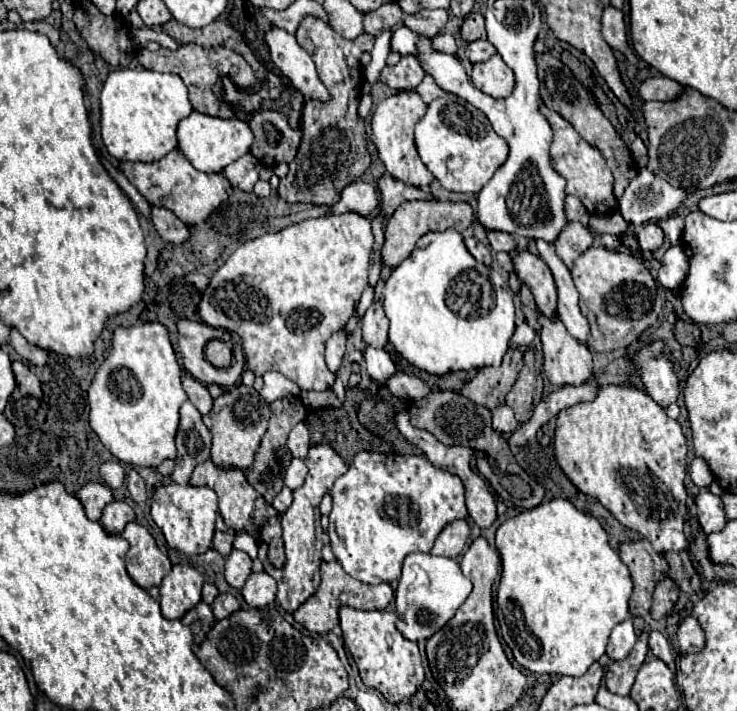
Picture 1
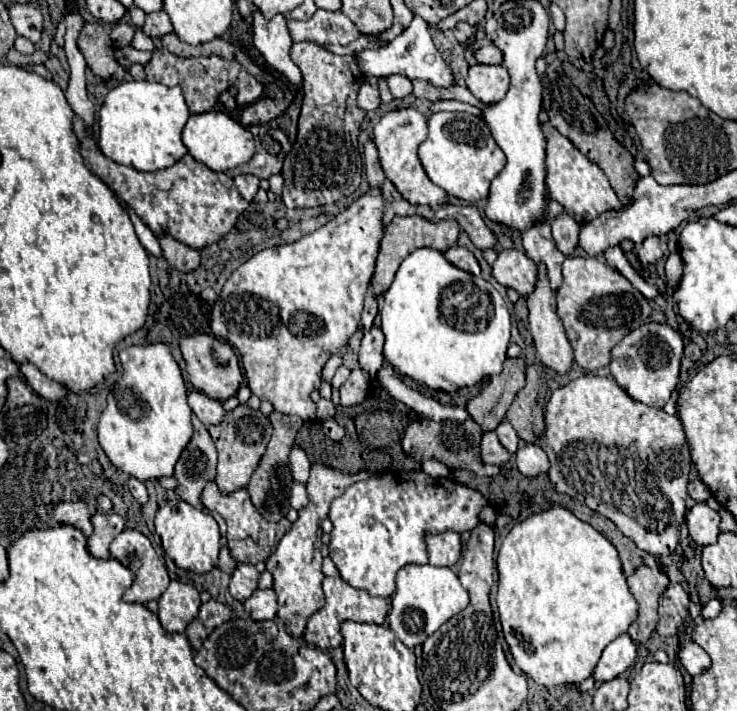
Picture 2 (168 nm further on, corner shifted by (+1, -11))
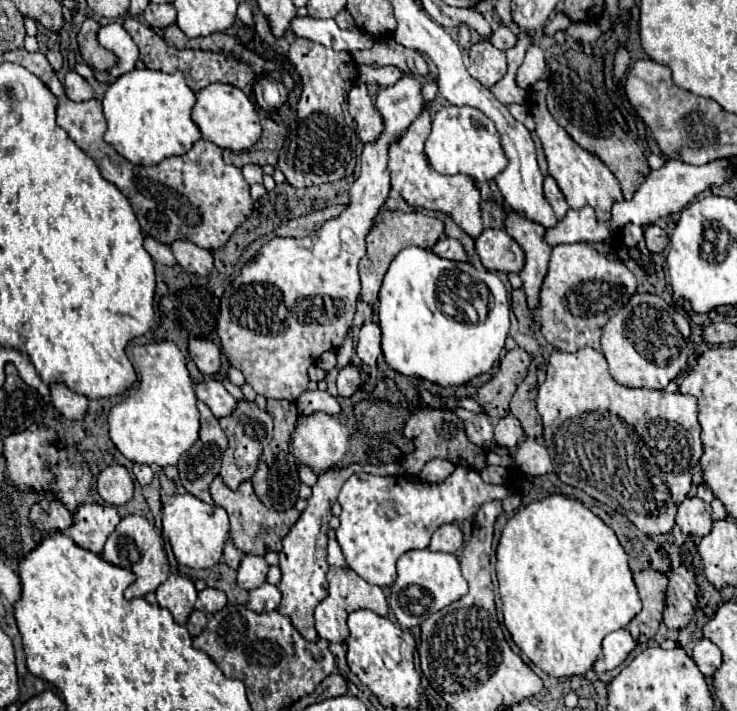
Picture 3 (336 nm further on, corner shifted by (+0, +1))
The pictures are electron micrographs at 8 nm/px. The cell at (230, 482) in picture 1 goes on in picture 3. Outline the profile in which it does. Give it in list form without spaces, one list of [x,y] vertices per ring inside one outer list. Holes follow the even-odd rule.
[[[215,476],[215,480],[211,482],[211,496],[215,500],[217,506],[223,506],[227,512],[229,512],[229,520],[231,520],[231,530],[229,530],[229,536],[235,544],[235,548],[239,548],[241,552],[245,554],[265,554],[265,552],[279,552],[281,544],[279,540],[283,538],[283,530],[277,534],[275,528],[275,512],[267,510],[259,498],[257,498],[255,492],[253,492],[253,486],[251,482],[243,482],[235,492],[229,490],[223,480],[219,476]],[[271,518],[273,518],[273,526],[271,526]]]

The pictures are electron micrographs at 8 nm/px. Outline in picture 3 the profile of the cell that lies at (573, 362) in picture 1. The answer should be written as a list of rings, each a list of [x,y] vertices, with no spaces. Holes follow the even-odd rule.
[[[509,210],[505,218],[505,232],[521,246],[525,254],[525,264],[519,276],[523,280],[523,290],[527,294],[529,308],[537,308],[539,290],[547,276],[551,256],[551,246],[543,242],[545,228],[541,224],[535,224],[533,220],[527,220],[521,212]]]

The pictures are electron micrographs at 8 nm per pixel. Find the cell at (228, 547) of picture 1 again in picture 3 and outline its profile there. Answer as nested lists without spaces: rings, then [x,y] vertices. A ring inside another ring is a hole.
[[[227,540],[227,544],[225,544],[225,552],[223,552],[223,558],[225,558],[225,562],[227,562],[229,568],[237,570],[237,568],[239,568],[239,562],[241,562],[241,558],[243,558],[243,552],[239,552],[239,550],[233,546],[233,542]]]

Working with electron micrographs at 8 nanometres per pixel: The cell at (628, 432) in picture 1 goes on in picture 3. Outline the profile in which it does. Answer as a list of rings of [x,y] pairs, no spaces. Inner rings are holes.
[[[555,350],[549,356],[545,382],[537,392],[537,412],[543,420],[543,446],[553,458],[553,470],[561,482],[583,490],[615,512],[621,510],[621,514],[647,536],[665,534],[675,526],[677,504],[685,500],[691,488],[691,468],[703,456],[695,396],[649,388],[625,388],[611,378],[607,360],[599,350]]]

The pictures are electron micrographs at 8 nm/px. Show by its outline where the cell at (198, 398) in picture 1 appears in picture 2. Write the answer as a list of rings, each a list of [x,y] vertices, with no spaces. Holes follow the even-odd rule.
[[[198,390],[188,392],[188,404],[190,404],[192,412],[200,418],[202,424],[210,426],[210,424],[222,422],[222,416],[224,416],[222,404],[214,398],[208,398],[204,392],[198,392]]]

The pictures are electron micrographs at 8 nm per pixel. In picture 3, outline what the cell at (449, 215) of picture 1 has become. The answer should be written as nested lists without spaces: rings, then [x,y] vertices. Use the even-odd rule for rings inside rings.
[[[383,208],[379,212],[377,220],[375,220],[375,226],[371,228],[371,232],[365,238],[367,254],[359,262],[361,300],[369,306],[373,306],[377,302],[377,294],[379,294],[379,288],[381,288],[381,282],[383,282],[383,274],[389,268],[391,260],[397,256],[399,250],[403,250],[407,246],[417,246],[417,248],[431,250],[441,234],[443,234],[443,222],[437,220],[437,218],[431,218],[431,216],[421,214],[421,212],[407,214],[407,212],[395,212],[395,210]]]

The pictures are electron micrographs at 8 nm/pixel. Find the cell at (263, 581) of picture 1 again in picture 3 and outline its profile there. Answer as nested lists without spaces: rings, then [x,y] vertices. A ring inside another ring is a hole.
[[[265,582],[265,584],[261,584],[259,588],[255,588],[255,590],[249,592],[249,604],[247,604],[247,606],[249,606],[253,612],[259,612],[259,614],[261,614],[261,612],[277,610],[279,600],[281,600],[279,588],[273,586],[273,584],[269,584],[269,582]]]

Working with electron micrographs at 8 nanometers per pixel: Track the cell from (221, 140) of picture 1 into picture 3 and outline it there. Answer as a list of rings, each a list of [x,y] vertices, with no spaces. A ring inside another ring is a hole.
[[[209,84],[197,92],[197,104],[193,108],[193,122],[199,126],[203,140],[229,150],[247,150],[261,136],[261,120],[253,100],[231,84]]]

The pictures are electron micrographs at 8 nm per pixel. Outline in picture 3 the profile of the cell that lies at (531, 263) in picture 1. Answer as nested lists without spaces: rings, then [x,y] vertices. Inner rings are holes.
[[[485,228],[475,238],[475,254],[487,270],[497,272],[519,272],[525,264],[523,250],[519,244],[505,232],[495,228]]]

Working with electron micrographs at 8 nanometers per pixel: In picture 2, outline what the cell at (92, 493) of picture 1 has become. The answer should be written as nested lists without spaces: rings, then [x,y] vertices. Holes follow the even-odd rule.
[[[76,500],[76,502],[60,502],[54,508],[52,514],[52,524],[72,524],[76,528],[80,528],[86,536],[92,536],[94,526],[92,526],[92,514],[88,510],[88,504],[84,500]]]

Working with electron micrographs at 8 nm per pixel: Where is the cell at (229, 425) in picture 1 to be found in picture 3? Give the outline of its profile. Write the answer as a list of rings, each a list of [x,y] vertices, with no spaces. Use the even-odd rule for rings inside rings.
[[[241,400],[239,406],[235,408],[235,412],[231,416],[227,416],[227,418],[221,418],[219,422],[221,422],[221,428],[225,430],[225,434],[229,438],[229,448],[223,454],[223,466],[221,466],[219,476],[223,478],[223,482],[231,490],[237,490],[237,486],[241,482],[249,480],[255,474],[261,450],[263,450],[265,444],[269,444],[271,434],[273,434],[273,420],[265,410],[257,408],[253,402]]]

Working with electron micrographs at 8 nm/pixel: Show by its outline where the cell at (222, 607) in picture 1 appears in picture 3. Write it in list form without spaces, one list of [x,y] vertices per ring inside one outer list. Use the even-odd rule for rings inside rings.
[[[205,588],[199,592],[199,598],[195,602],[195,610],[201,610],[205,612],[207,616],[219,612],[223,606],[227,604],[227,596],[221,592],[221,590],[215,590],[215,588]]]

